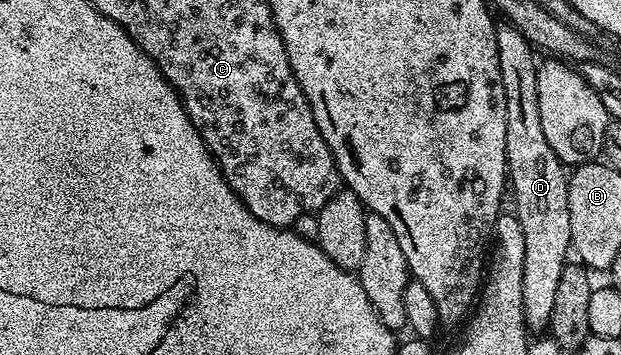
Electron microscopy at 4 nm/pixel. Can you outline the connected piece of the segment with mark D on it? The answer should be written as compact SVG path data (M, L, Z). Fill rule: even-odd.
M499 25L496 29L496 52L500 60L500 80L504 84L506 101L506 169L508 186L514 190L514 206L520 224L524 228L524 316L531 331L545 331L550 324L552 304L556 301L556 284L568 265L566 253L571 253L571 221L568 210L568 170L552 152L552 147L544 136L544 127L540 125L540 104L536 96L536 76L539 63L534 62L535 47L531 46L514 26Z

